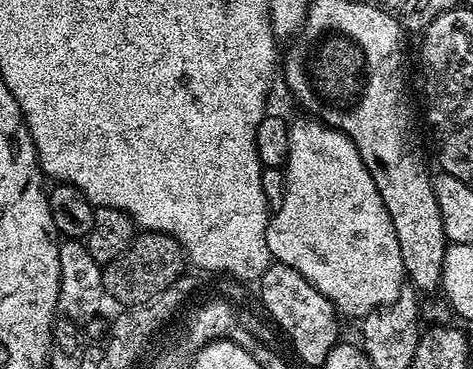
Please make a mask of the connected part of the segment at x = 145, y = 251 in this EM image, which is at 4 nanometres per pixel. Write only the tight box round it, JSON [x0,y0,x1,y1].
[102,231,184,306]

